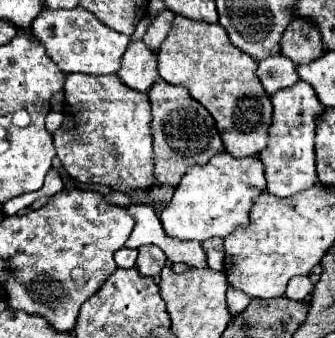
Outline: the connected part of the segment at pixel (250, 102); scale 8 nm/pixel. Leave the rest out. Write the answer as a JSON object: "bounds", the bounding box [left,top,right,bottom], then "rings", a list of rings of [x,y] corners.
{"bounds":[158,18,272,158],"rings":[[[174,18],[168,38],[158,54],[158,74],[168,84],[184,86],[216,120],[226,152],[236,158],[258,156],[268,144],[272,102],[256,76],[256,60],[236,48],[220,24]]]}

